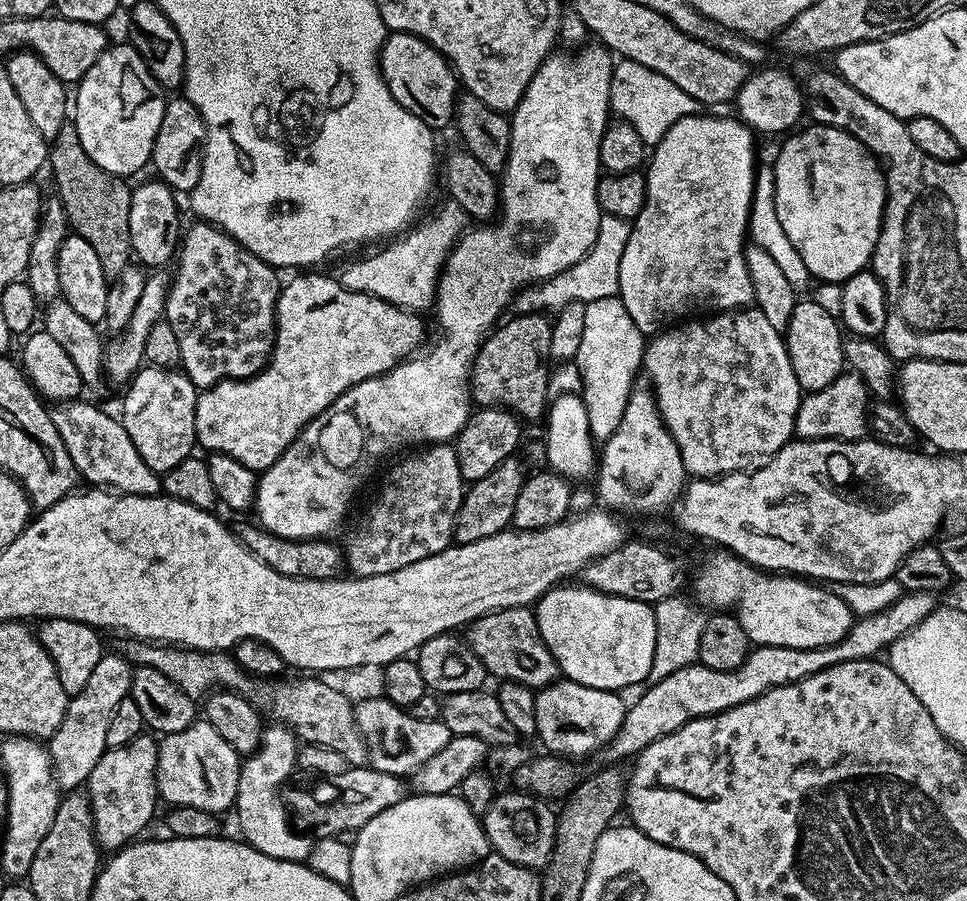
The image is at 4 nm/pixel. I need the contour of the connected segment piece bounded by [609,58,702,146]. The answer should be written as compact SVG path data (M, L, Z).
M622 58L613 65L609 109L617 119L632 124L646 146L655 146L676 122L697 115L701 108L696 99L674 85L670 78L641 63Z

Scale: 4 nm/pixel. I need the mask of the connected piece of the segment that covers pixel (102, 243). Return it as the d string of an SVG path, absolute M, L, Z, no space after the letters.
M65 122L62 130L58 130L58 134L50 141L47 167L52 168L55 195L64 204L71 231L86 238L86 242L94 246L102 262L102 270L109 278L122 274L122 270L130 267L134 260L130 246L132 188L129 181L102 170L102 166L98 166L98 162L86 154L82 138L78 138L78 130L72 122Z

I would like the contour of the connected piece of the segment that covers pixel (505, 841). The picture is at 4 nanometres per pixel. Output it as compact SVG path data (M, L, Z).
M523 790L504 792L493 795L492 801L484 811L482 823L488 835L491 851L497 856L506 858L506 862L514 862L523 868L543 870L554 846L556 837L557 813L547 799Z

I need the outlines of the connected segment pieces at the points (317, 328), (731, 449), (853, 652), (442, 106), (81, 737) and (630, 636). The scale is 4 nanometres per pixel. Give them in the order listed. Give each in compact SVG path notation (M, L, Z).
M296 274L292 281L285 283L280 289L280 297L276 300L276 343L272 345L272 358L267 368L262 369L256 376L249 380L219 380L210 388L205 388L196 398L196 443L202 449L208 448L209 453L221 452L238 462L242 466L263 470L271 464L292 444L296 435L309 424L322 410L326 410L346 390L350 390L358 382L369 380L375 376L381 376L383 372L389 372L401 360L407 360L413 352L417 351L425 343L424 324L421 317L411 310L398 308L382 298L367 296L354 290L346 290L341 286L339 279L328 276L308 276L312 274Z
M755 306L708 314L665 328L645 343L642 368L648 371L660 421L674 438L689 477L757 472L793 439L802 389L798 378L794 378L794 366L790 366L785 337Z
M930 592L902 594L881 612L859 617L853 623L852 629L830 646L791 648L762 644L753 647L745 661L734 670L712 670L699 662L694 662L682 670L674 670L674 674L662 678L662 682L648 684L643 689L645 692L633 704L631 701L630 707L624 713L624 721L618 726L618 732L602 749L602 756L605 756L608 759L605 761L608 762L624 762L620 760L626 759L627 756L628 759L636 757L639 752L646 750L646 746L650 746L650 742L658 742L658 738L674 734L674 730L686 726L686 722L703 716L713 716L734 706L742 706L754 698L765 696L770 690L796 684L802 678L810 678L810 674L818 674L835 664L879 657L891 648L898 638L921 624L937 607L936 600L937 597Z
M389 31L385 35L383 46L380 47L379 58L380 72L384 76L390 94L394 94L394 102L398 102L398 106L414 114L414 118L426 122L426 126L433 130L439 130L453 123L458 97L458 77L448 59L438 49L409 32Z
M106 654L98 662L98 666L94 666L94 674L90 674L86 690L69 699L62 726L46 744L48 753L52 756L52 770L56 773L56 782L61 789L79 789L87 781L94 766L98 766L98 758L102 758L102 754L108 751L106 730L110 730L110 718L114 718L114 710L118 710L118 702L129 699L133 671L127 655Z
M557 586L550 589L546 595L540 597L534 605L536 613L536 621L538 622L538 630L540 637L544 639L544 645L550 650L550 654L556 659L557 669L567 679L578 682L587 688L597 688L598 690L606 690L607 692L620 692L624 688L632 688L635 684L643 685L650 674L650 666L654 662L654 642L656 641L656 623L654 622L654 614L652 613L653 605L643 604L637 600L630 598L622 598L621 596L608 596L604 592L595 592L587 586L579 586L580 588L564 588L568 586Z

